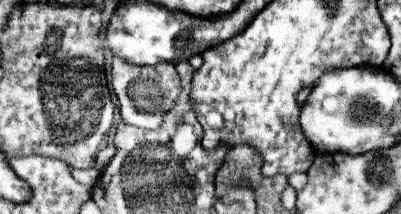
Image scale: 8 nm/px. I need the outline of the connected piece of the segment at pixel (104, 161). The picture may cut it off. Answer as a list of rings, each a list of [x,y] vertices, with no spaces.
[[[109,144],[109,146],[105,146],[99,154],[97,154],[97,164],[95,164],[95,168],[99,170],[99,172],[103,172],[103,168],[109,164],[109,160],[111,160],[111,156],[115,154],[115,148]]]

